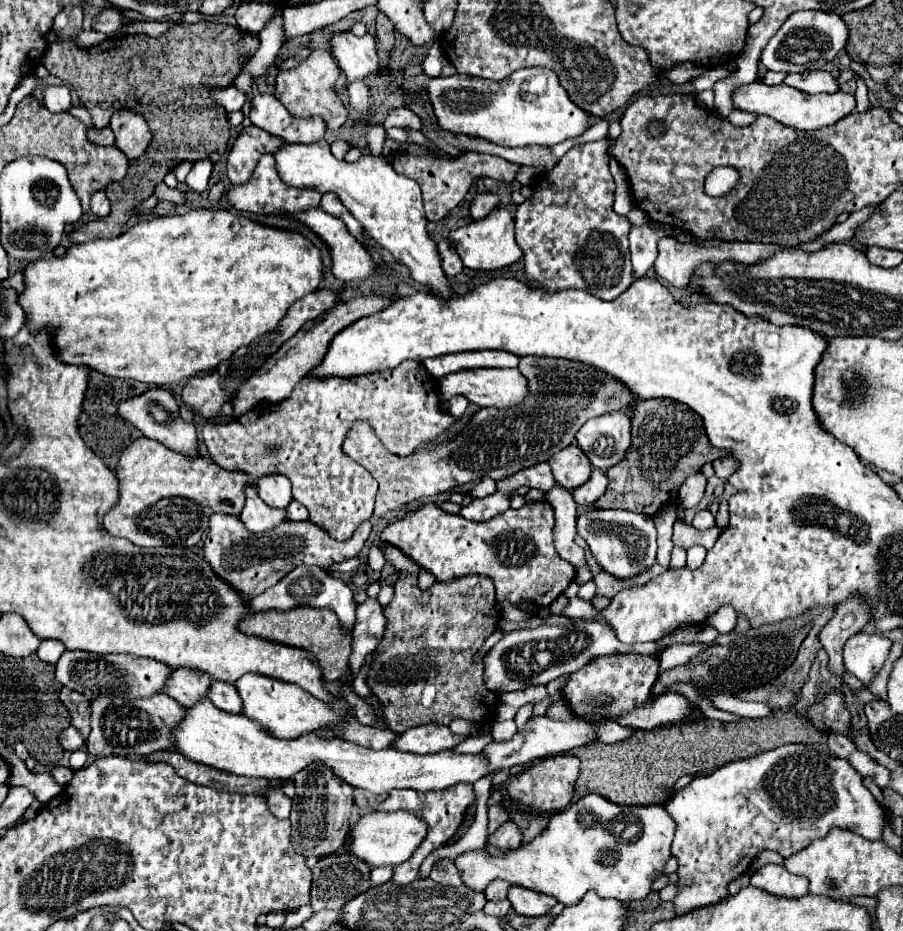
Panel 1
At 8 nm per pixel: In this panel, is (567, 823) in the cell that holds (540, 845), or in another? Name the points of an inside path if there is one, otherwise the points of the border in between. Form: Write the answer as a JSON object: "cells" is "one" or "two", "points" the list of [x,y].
{"cells":"one","points":[[558,837]]}

